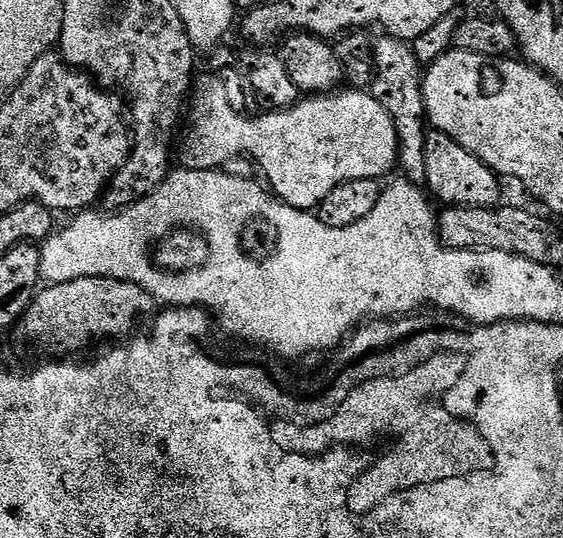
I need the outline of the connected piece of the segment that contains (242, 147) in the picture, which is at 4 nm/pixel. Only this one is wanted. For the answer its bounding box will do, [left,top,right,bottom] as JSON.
[177,73,399,211]

